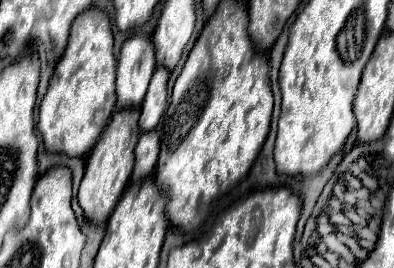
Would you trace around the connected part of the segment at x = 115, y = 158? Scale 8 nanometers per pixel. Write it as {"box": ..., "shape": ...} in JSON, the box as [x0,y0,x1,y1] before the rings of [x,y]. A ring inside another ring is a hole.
{"box":[77,110,141,224],"shape":[[[115,110],[115,116],[111,116],[111,124],[107,124],[103,136],[99,138],[99,144],[95,144],[95,148],[87,158],[85,176],[77,198],[85,212],[85,218],[93,224],[105,224],[109,220],[115,204],[119,202],[123,190],[129,184],[129,176],[135,162],[133,150],[141,134],[137,120],[139,120],[139,110],[127,110],[127,112]]]}

